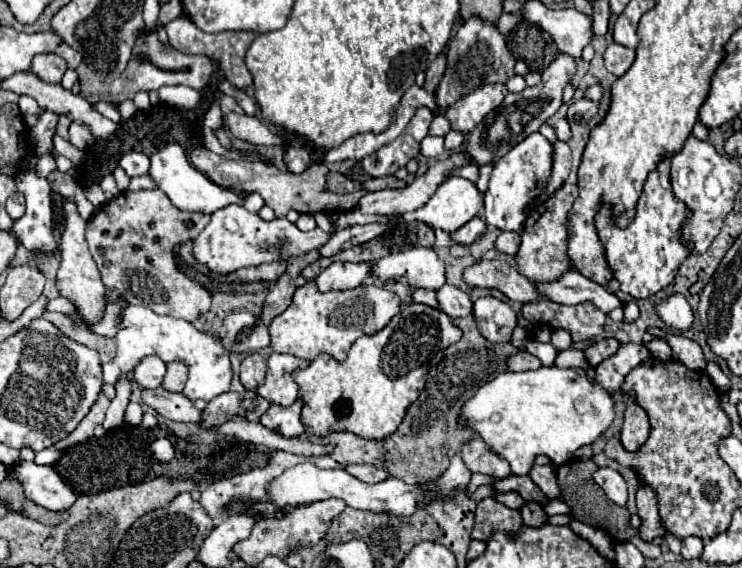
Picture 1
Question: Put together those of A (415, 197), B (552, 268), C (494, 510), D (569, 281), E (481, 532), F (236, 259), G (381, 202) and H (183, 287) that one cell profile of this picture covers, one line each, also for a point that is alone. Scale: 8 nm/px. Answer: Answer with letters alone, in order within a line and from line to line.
A G
B
C E
D
F
H

